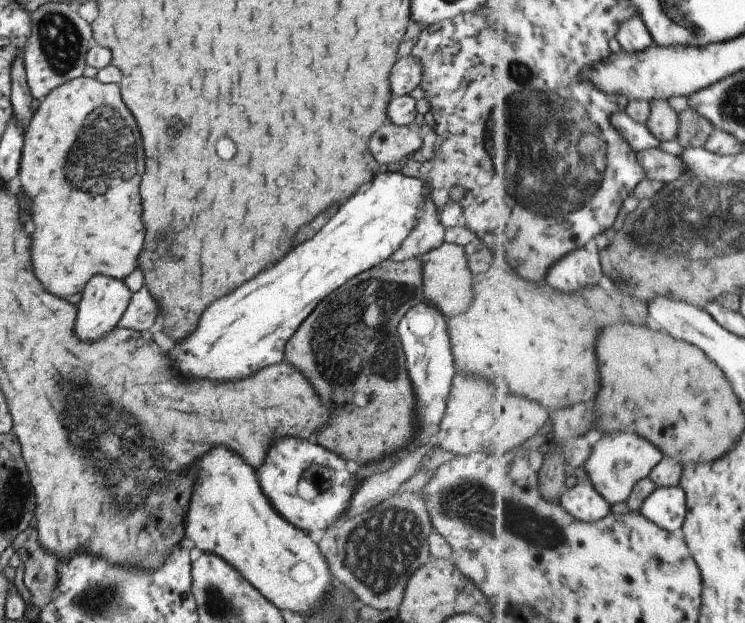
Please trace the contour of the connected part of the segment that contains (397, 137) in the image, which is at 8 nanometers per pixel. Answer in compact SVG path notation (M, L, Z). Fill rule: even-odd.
M386 122L370 140L370 152L380 164L404 162L422 148L425 129L417 123L394 126Z

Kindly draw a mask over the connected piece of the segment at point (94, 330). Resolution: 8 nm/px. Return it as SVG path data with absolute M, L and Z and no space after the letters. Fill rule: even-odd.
M96 275L88 280L82 290L82 298L77 307L76 332L82 340L100 340L118 327L118 322L130 304L132 293L123 280L104 275Z

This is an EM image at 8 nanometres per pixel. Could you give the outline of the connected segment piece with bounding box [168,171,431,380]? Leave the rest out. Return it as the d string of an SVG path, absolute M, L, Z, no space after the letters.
M400 171L384 172L376 176L370 182L370 186L364 192L352 196L342 206L342 210L338 210L314 238L296 246L284 260L260 272L250 282L234 290L232 294L220 298L220 302L214 302L202 314L198 328L180 344L175 343L173 350L168 353L170 360L176 362L176 368L184 376L210 378L210 380L246 378L254 374L256 370L260 370L262 366L284 360L286 340L298 330L298 327L315 309L315 306L323 301L324 297L361 272L370 270L390 259L398 250L398 246L416 226L428 192L431 192L428 183L420 181L419 178L403 176Z

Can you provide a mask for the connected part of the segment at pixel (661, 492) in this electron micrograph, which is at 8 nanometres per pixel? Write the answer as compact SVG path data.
M680 485L658 487L641 512L658 526L676 532L685 527L689 509L687 490Z

